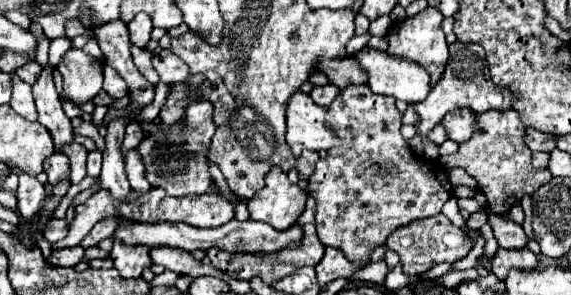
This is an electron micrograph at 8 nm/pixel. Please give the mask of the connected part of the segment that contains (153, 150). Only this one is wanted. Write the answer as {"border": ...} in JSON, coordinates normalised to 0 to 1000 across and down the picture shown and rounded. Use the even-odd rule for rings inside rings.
{"border":[[[342,339],[324,366],[324,393],[317,407],[310,407],[303,427],[289,427],[289,414],[264,407],[264,414],[243,414],[243,427],[261,447],[261,461],[254,461],[247,475],[247,488],[240,495],[240,515],[254,556],[254,603],[268,637],[285,637],[296,664],[327,664],[327,658],[366,658],[370,631],[377,624],[366,583],[366,481],[377,454],[377,414],[373,414],[373,359],[366,359],[366,346],[359,339]]]}

